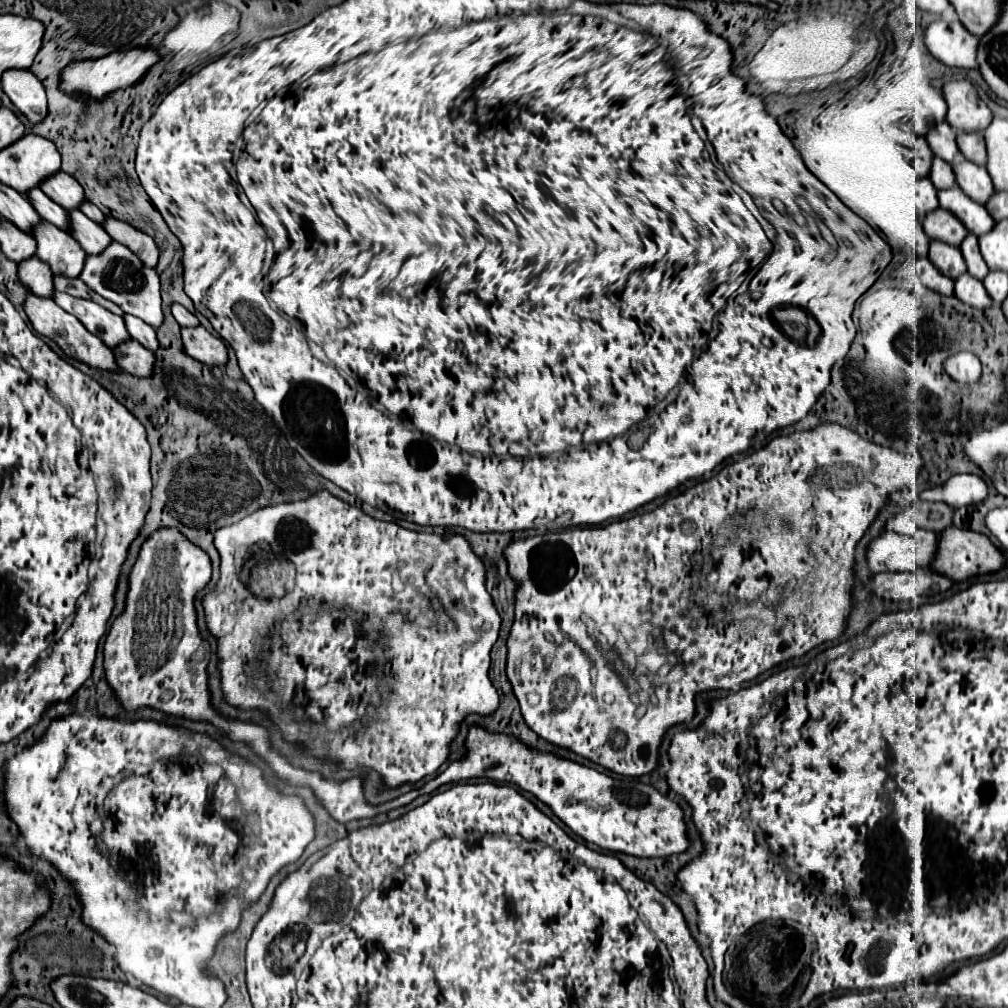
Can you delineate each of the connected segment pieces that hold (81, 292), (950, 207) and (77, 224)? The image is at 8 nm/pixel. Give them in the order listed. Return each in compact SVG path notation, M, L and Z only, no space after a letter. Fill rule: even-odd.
M60 275L58 277L54 277L54 285L56 285L56 291L62 291L62 293L68 293L68 295L74 295L74 297L80 297L80 299L88 299L88 301L94 301L94 303L98 303L98 305L102 305L104 309L108 309L108 311L112 311L114 315L120 315L120 317L124 317L124 311L118 307L118 305L114 305L114 303L110 303L110 301L106 301L106 299L102 299L102 295L98 295L98 293L94 293L82 279L62 279Z
M960 187L940 191L938 199L940 199L940 207L956 215L966 225L966 229L976 237L988 233L994 227L994 219L990 217L986 207L966 197Z
M80 209L70 211L74 215L74 231L72 237L78 239L78 243L84 247L88 255L100 255L106 251L106 247L112 243L112 237L106 233L106 229L92 219L88 219Z

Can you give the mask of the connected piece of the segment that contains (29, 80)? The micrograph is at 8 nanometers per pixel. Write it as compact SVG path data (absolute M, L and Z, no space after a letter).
M8 71L2 77L2 89L14 103L14 107L26 115L30 123L42 123L46 109L46 93L42 83L30 71Z

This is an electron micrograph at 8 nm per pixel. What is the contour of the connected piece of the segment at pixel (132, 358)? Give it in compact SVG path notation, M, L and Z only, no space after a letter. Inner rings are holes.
M130 339L130 343L122 343L118 351L114 351L118 367L134 377L152 377L156 357L152 351L146 351L138 341Z

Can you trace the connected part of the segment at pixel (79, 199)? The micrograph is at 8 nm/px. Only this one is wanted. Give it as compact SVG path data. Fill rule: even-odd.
M58 171L54 179L46 179L46 183L42 183L40 189L46 191L50 199L54 199L58 205L66 209L78 209L86 201L84 187L74 177L66 175L64 171Z

